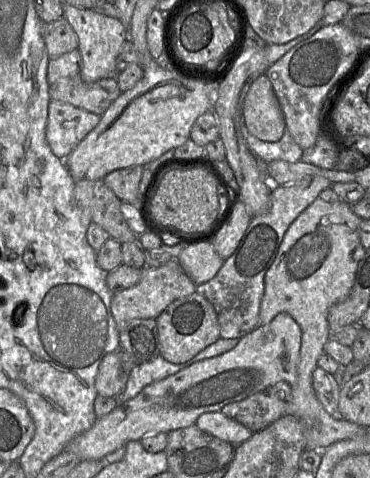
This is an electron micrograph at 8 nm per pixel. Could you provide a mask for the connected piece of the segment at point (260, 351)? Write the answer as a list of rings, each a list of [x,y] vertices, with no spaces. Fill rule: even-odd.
[[[285,312],[279,313],[270,323],[240,338],[230,351],[196,362],[146,386],[134,398],[119,403],[113,411],[97,418],[89,430],[73,438],[64,451],[75,454],[81,461],[104,460],[106,455],[130,441],[192,426],[199,416],[220,411],[224,406],[244,400],[278,382],[294,384],[298,375],[301,336],[297,322]]]

